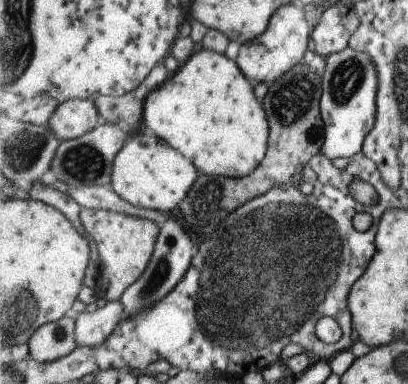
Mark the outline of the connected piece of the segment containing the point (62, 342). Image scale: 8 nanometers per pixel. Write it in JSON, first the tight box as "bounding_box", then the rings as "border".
{"bounding_box":[28,316,79,363],"border":[[[63,316],[60,320],[43,324],[28,342],[31,357],[41,363],[53,363],[79,347],[76,320]]]}

